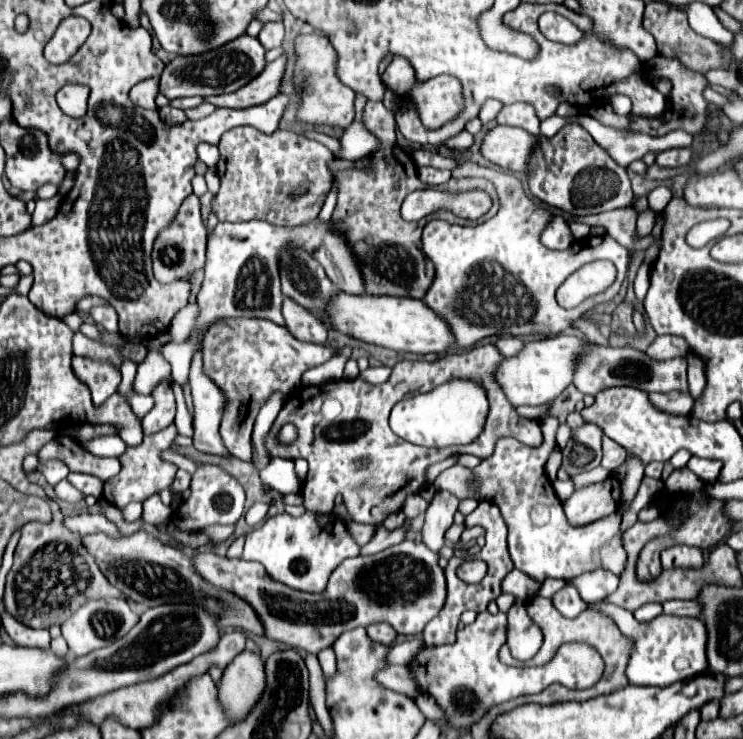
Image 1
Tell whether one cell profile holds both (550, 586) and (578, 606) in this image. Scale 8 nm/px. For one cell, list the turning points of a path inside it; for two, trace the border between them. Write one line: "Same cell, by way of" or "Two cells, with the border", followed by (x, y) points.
Two cells, with the border (551, 599), (559, 590), (561, 590), (561, 588), (563, 588), (563, 586), (566, 586), (566, 584)

